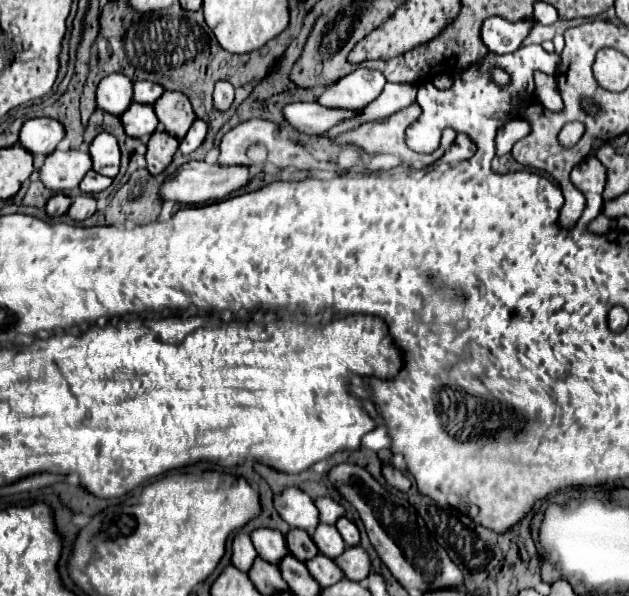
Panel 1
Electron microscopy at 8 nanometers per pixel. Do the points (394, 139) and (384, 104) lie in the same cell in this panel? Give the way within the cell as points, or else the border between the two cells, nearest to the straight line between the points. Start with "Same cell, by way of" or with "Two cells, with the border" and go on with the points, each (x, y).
Two cells, with the border (334, 139), (344, 132), (359, 128), (362, 124), (387, 118), (416, 101)

